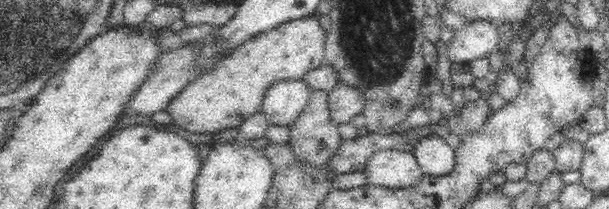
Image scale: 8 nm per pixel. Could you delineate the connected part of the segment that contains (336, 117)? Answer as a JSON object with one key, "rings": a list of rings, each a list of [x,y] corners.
{"rings":[[[337,84],[327,93],[326,108],[332,124],[349,123],[352,116],[361,112],[361,96],[343,84]]]}

